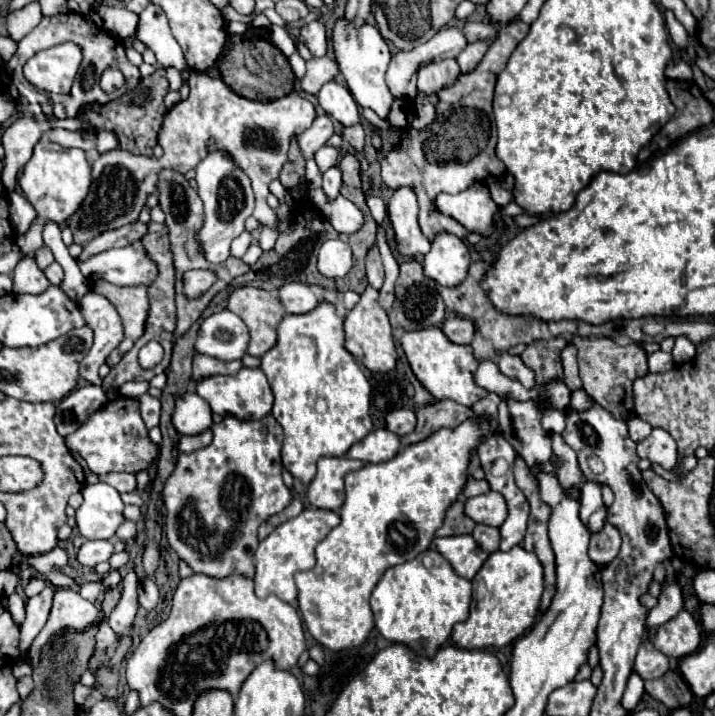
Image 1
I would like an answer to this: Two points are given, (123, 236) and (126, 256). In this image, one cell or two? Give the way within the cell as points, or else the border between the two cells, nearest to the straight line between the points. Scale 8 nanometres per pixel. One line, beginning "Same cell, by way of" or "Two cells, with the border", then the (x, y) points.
Two cells, with the border (78, 260), (84, 261), (107, 249), (126, 247), (131, 243), (140, 241)

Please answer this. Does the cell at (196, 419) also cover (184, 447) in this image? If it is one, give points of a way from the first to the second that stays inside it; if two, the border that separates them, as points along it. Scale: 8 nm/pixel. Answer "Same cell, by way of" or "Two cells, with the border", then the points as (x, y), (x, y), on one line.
Two cells, with the border (182, 436), (199, 435), (199, 433), (203, 433), (203, 431), (210, 430)

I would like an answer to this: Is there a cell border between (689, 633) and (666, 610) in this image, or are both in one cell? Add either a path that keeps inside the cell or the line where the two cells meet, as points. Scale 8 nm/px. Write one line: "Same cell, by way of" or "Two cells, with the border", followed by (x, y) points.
Two cells, with the border (651, 638), (655, 636), (657, 629), (661, 625), (668, 623), (673, 617), (676, 617), (684, 610)

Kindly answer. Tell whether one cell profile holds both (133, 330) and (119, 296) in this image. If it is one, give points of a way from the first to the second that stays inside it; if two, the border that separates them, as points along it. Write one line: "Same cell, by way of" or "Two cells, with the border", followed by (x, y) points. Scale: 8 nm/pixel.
Same cell, by way of (126, 313)

